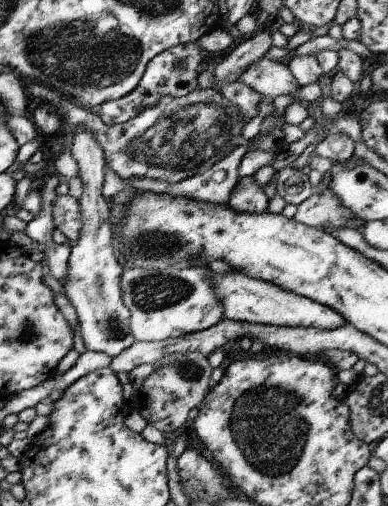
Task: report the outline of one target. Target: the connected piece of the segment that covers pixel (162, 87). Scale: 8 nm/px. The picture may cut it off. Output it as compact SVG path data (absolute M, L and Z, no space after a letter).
M197 41L179 44L157 54L147 65L139 85L119 99L101 104L98 116L107 124L115 125L135 117L143 108L159 101L160 97L183 97L198 87L198 65L204 60L204 52Z

